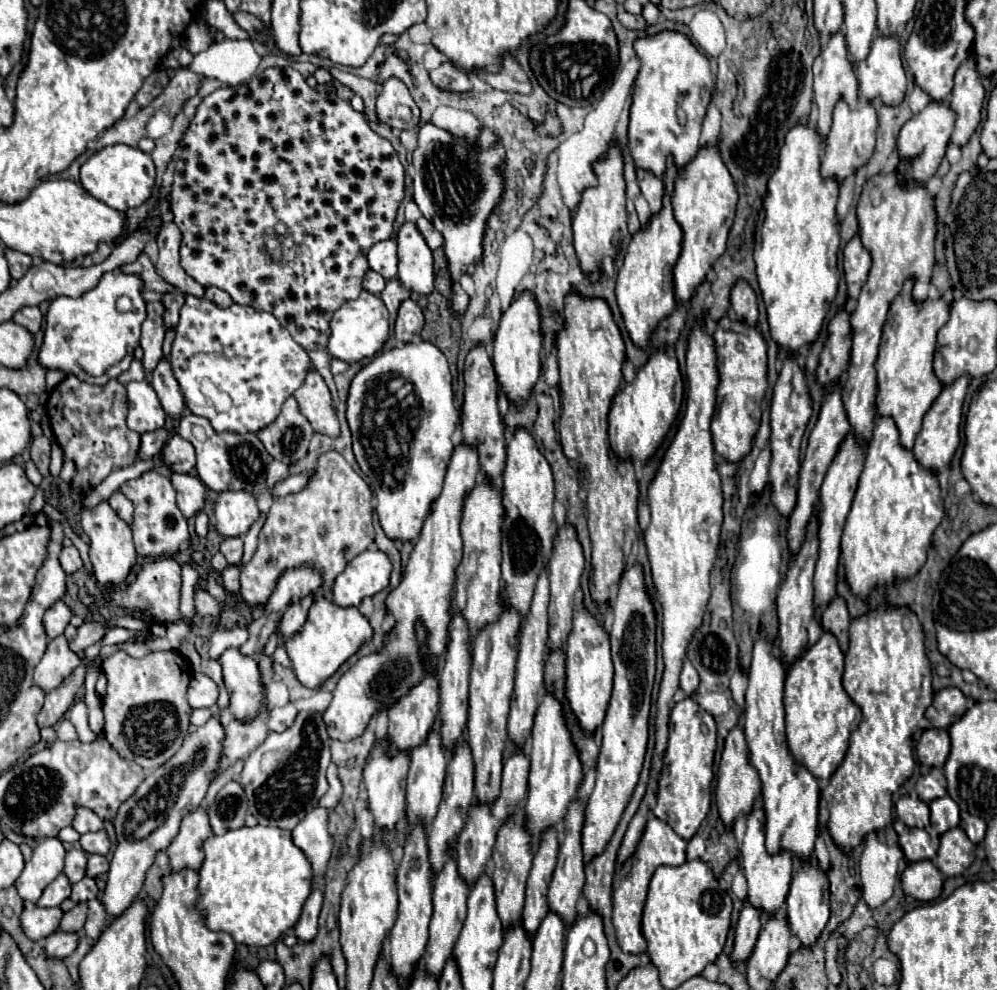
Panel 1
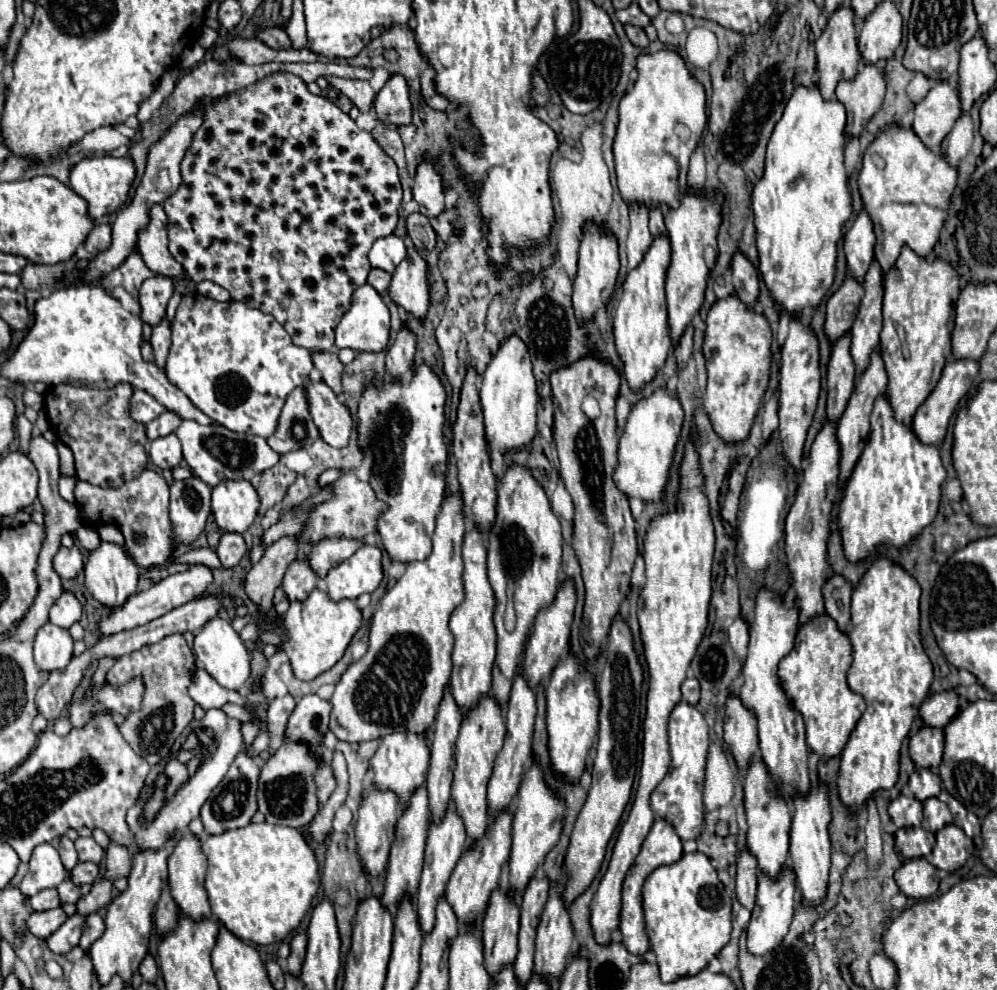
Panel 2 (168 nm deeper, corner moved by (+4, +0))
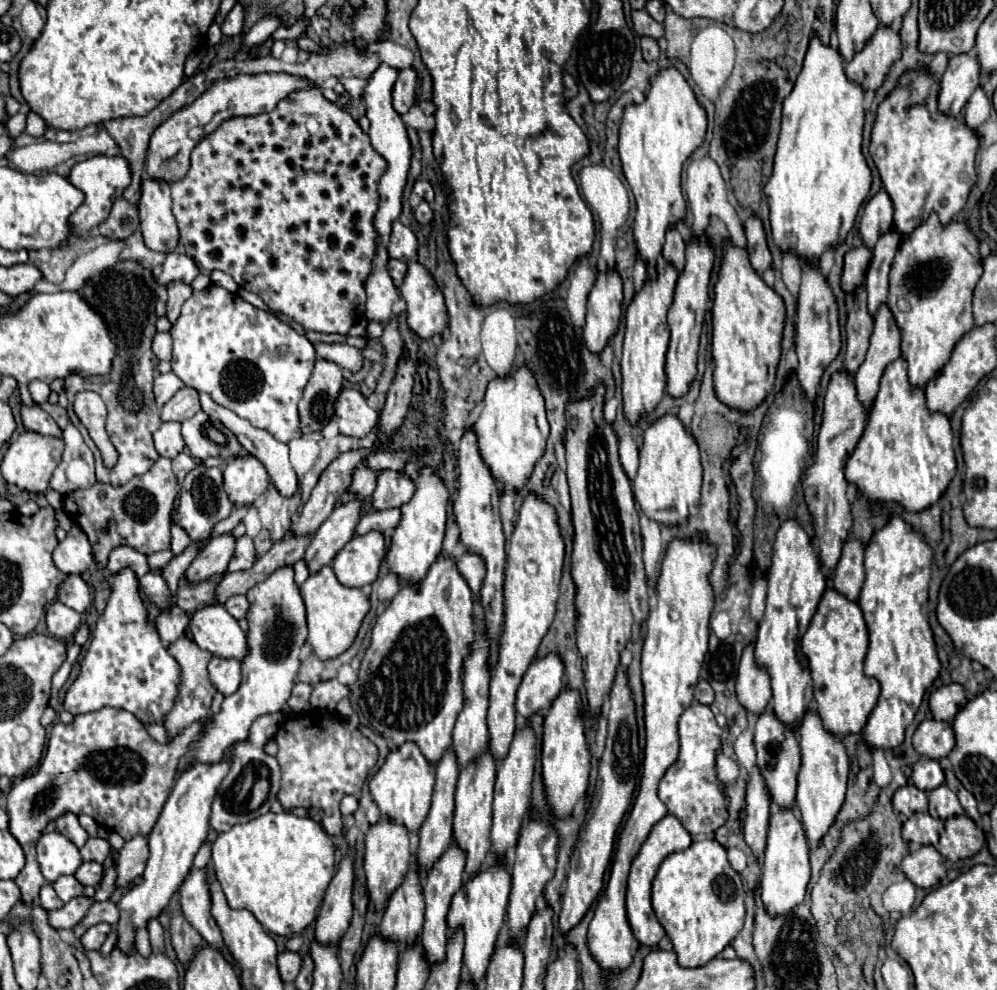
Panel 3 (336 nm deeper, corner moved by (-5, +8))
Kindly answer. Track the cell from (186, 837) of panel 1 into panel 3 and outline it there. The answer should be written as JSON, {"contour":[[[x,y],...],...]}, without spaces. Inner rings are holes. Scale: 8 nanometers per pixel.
{"contour":[[[196,870],[186,876],[186,880],[180,886],[180,906],[186,920],[200,932],[200,936],[208,942],[208,946],[216,948],[232,964],[234,972],[240,974],[236,960],[232,958],[230,950],[224,946],[220,928],[210,914],[210,890],[204,870]]]}

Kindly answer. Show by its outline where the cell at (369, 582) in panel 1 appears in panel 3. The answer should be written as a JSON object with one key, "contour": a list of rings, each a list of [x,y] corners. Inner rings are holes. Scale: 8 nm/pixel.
{"contour":[[[376,530],[368,532],[368,534],[358,534],[354,536],[336,556],[332,562],[332,568],[336,572],[336,578],[344,584],[344,586],[352,586],[352,588],[362,588],[364,584],[372,584],[378,576],[378,568],[380,562],[384,558],[384,536]]]}

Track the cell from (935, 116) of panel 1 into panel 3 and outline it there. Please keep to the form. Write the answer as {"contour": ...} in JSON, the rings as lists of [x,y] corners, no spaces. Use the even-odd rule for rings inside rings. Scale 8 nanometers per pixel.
{"contour":[[[974,52],[950,56],[948,68],[942,76],[938,106],[942,112],[958,116],[980,84],[980,62]]]}

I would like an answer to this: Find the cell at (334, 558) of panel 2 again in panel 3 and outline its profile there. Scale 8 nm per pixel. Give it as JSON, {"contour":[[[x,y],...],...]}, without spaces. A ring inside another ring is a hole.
{"contour":[[[390,508],[390,510],[376,510],[376,512],[368,512],[364,514],[364,518],[360,520],[358,528],[356,528],[356,534],[366,534],[370,530],[380,530],[380,532],[386,532],[386,530],[394,530],[400,522],[400,510],[398,508]]]}

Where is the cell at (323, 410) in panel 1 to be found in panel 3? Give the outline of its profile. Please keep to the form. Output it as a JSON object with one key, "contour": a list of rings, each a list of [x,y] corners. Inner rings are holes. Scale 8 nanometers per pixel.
{"contour":[[[344,388],[340,392],[340,398],[336,400],[334,420],[338,424],[340,434],[362,438],[372,428],[376,428],[378,412],[368,406],[366,398],[358,390]]]}

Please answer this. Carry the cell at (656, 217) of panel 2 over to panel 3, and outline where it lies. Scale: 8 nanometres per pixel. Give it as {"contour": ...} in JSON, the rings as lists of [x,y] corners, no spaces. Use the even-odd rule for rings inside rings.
{"contour":[[[670,230],[666,234],[666,244],[662,250],[662,256],[668,264],[672,264],[678,272],[682,272],[684,268],[684,252],[686,252],[686,244],[682,240],[682,236],[676,230]]]}

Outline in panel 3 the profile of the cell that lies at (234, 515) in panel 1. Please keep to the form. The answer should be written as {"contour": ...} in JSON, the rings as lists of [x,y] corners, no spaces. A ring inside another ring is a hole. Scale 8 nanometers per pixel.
{"contour":[[[238,456],[224,468],[224,488],[236,506],[252,504],[268,486],[264,464],[252,456]]]}

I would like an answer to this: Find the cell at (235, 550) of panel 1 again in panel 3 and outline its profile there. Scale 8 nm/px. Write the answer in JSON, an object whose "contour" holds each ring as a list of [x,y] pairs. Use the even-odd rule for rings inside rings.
{"contour":[[[242,536],[236,540],[236,552],[228,564],[228,572],[240,572],[240,570],[250,570],[256,560],[254,552],[254,542],[248,536]]]}

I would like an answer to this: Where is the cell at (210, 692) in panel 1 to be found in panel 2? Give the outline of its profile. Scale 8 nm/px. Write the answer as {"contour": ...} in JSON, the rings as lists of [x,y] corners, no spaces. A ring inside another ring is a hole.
{"contour":[[[203,668],[195,670],[191,686],[189,686],[189,696],[203,710],[221,708],[225,702],[243,704],[243,698],[241,698],[239,692],[233,692],[233,690],[227,690],[227,688],[219,686]]]}

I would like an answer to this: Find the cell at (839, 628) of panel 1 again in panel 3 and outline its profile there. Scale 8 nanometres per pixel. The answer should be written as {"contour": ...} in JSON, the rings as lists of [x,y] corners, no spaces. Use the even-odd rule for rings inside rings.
{"contour":[[[848,538],[842,546],[842,556],[834,568],[832,586],[850,600],[858,600],[864,584],[864,546],[856,538]]]}

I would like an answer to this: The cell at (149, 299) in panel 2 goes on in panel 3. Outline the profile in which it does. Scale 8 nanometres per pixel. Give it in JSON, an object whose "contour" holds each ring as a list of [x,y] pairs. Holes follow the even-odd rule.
{"contour":[[[170,252],[166,256],[164,270],[162,270],[158,282],[164,284],[164,286],[168,286],[168,282],[172,282],[172,278],[184,278],[184,282],[192,282],[198,274],[200,274],[200,270],[198,270],[196,262],[188,254]]]}

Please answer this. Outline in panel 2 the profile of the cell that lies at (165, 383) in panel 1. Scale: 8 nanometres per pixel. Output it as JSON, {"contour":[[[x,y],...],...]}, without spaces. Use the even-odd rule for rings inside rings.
{"contour":[[[163,320],[159,326],[153,328],[153,334],[151,334],[151,346],[153,346],[153,356],[155,356],[155,366],[157,368],[165,368],[165,360],[167,360],[167,352],[169,352],[169,346],[171,346],[171,328],[169,328],[169,322]]]}

